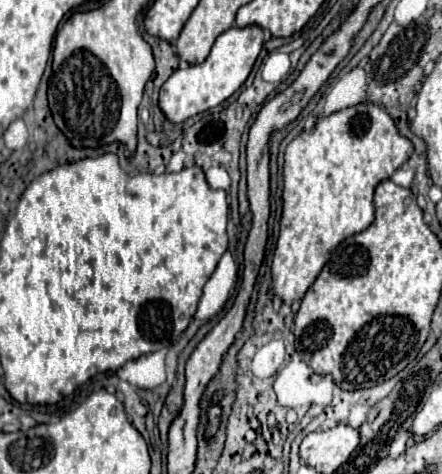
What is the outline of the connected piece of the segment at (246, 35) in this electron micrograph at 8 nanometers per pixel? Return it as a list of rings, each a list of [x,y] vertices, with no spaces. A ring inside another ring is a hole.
[[[232,26],[224,34],[220,34],[212,46],[210,56],[196,66],[186,66],[178,68],[160,88],[160,110],[172,124],[186,122],[188,118],[206,112],[210,108],[220,106],[226,102],[248,78],[252,72],[252,66],[262,50],[262,28],[260,26],[246,26],[246,28],[236,28]]]

